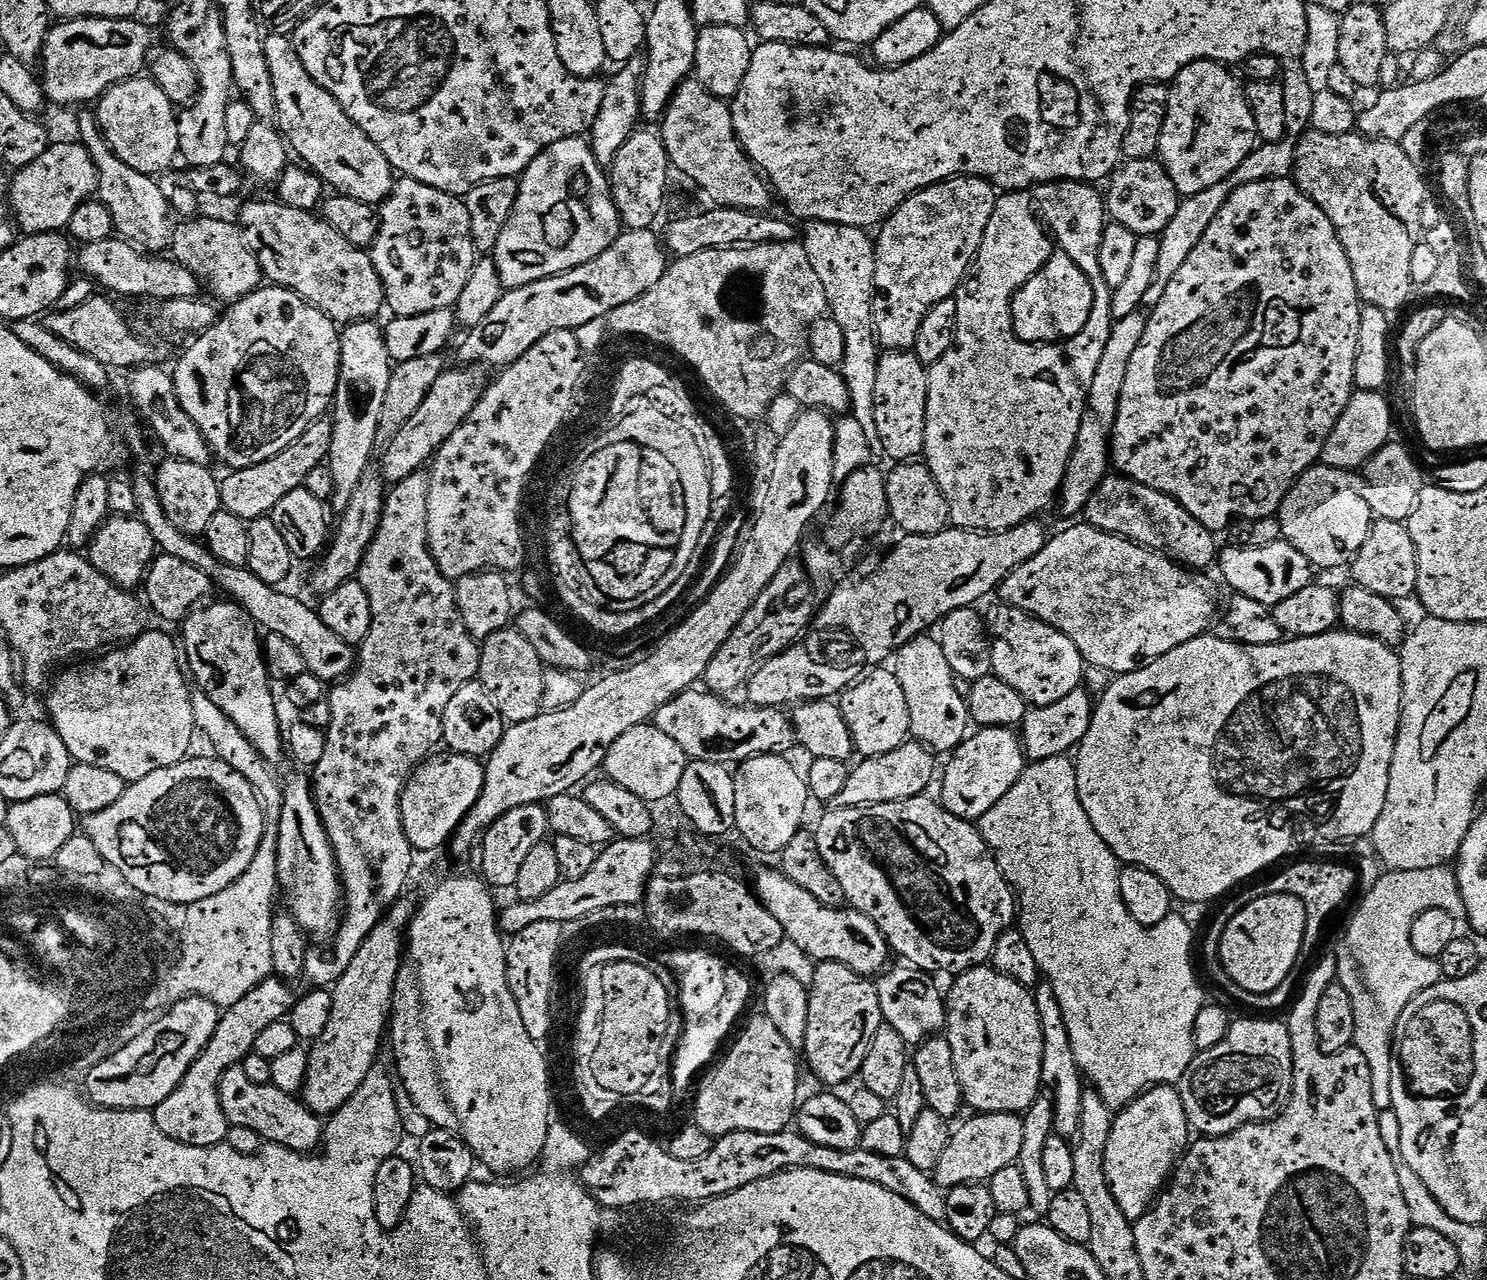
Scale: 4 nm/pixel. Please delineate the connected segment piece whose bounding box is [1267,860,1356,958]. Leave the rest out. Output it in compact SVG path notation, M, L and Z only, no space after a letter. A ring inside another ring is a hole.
M1300 860L1289 868L1283 868L1269 882L1267 891L1274 896L1293 896L1302 902L1302 906L1306 906L1306 934L1300 955L1304 958L1315 957L1324 923L1347 902L1348 895L1356 888L1356 872L1344 864L1327 864L1324 860Z

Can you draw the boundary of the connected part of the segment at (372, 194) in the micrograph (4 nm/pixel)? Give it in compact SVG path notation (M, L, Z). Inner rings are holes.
M265 35L264 54L274 86L278 128L287 147L301 156L303 163L315 172L329 189L341 196L358 198L379 206L392 192L394 169L378 146L342 110L342 106L302 66L291 39Z

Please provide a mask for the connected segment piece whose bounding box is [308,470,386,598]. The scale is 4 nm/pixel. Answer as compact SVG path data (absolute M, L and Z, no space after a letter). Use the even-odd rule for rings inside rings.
M364 471L362 480L354 489L354 494L350 494L350 502L346 506L346 510L339 513L340 525L337 528L335 525L334 535L319 561L321 564L317 566L316 573L308 580L310 595L316 596L315 598L329 596L334 594L334 590L338 590L338 586L342 586L347 580L357 579L366 550L382 522L385 495L386 481L383 475L379 471Z

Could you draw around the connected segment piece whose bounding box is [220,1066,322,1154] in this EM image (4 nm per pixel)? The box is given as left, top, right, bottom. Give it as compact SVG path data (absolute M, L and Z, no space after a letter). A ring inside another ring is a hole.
M240 1066L226 1070L226 1074L222 1074L220 1101L231 1127L254 1130L254 1134L258 1134L261 1141L280 1144L284 1148L305 1154L315 1153L321 1147L321 1117L311 1112L303 1099L286 1094L271 1083L259 1085L250 1082Z

